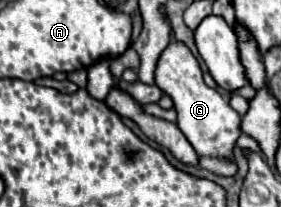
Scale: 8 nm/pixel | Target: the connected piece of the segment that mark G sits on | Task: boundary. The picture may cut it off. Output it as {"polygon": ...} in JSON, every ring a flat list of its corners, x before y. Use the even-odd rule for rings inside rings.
{"polygon":[[172,41,162,55,158,57,154,83,174,101,174,109,178,113,178,127,194,147,198,155,208,157,232,157,234,141,238,139,240,131,240,115,226,103,226,99,212,87,204,83,202,69,190,49,180,43]]}

